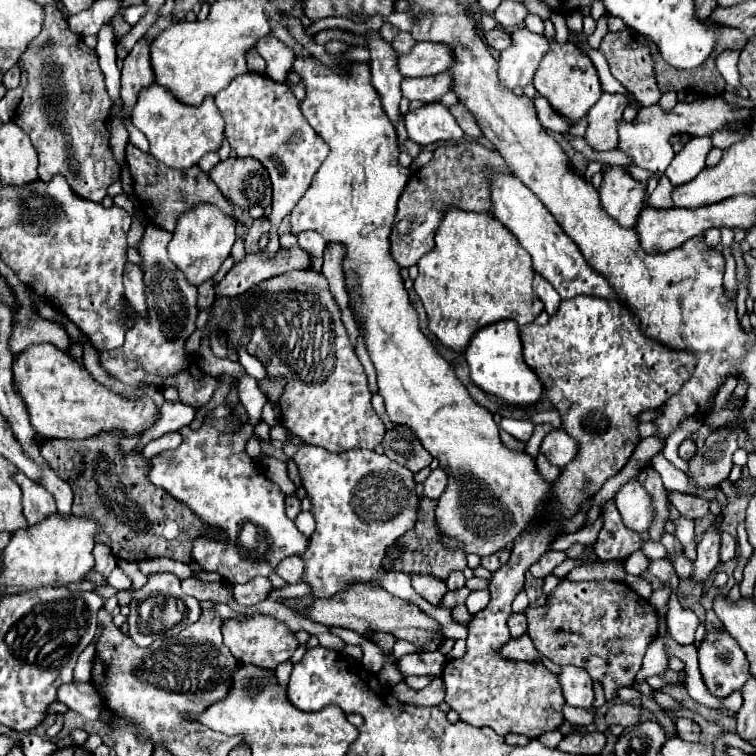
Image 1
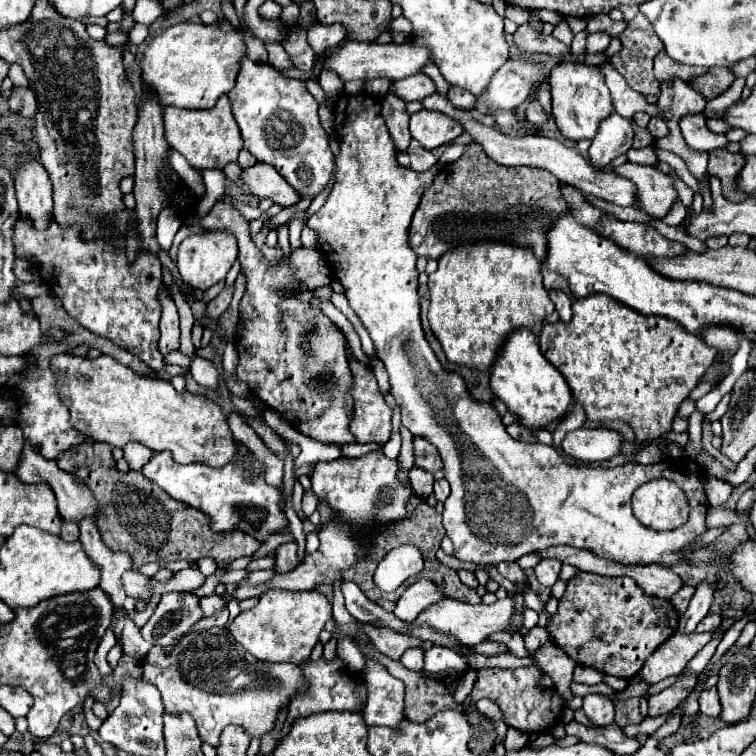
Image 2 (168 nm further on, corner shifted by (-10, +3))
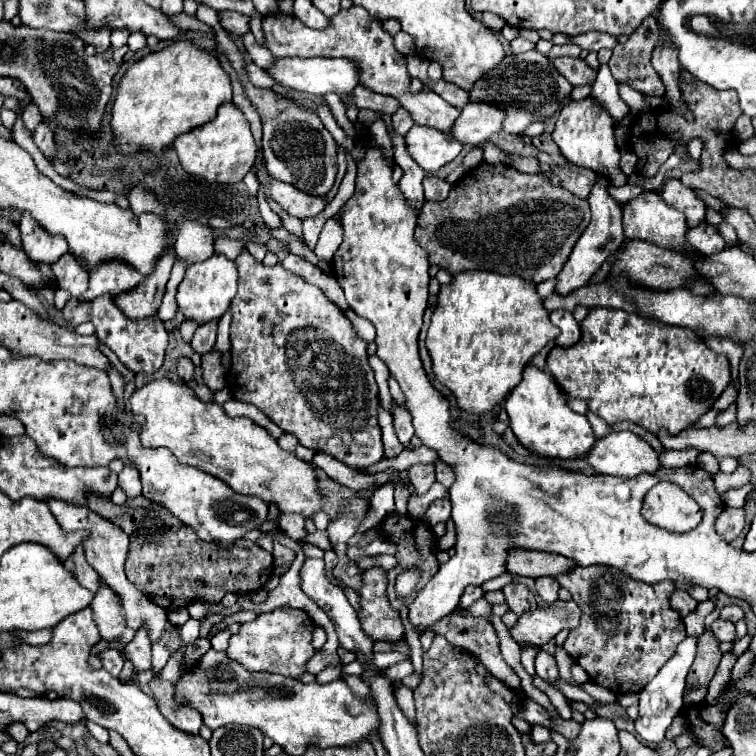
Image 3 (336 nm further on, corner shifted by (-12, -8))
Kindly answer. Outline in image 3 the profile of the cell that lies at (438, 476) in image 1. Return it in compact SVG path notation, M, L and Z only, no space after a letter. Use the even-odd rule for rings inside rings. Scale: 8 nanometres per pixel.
M440 498L440 500L434 500L430 504L430 508L426 510L424 518L434 526L438 522L446 522L450 518L450 500L448 498Z

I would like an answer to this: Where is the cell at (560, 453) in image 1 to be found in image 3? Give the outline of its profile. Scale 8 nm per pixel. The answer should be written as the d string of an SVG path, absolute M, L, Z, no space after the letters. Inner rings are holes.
M630 430L612 432L596 440L594 448L582 456L596 472L632 478L642 472L656 472L660 468L654 448Z

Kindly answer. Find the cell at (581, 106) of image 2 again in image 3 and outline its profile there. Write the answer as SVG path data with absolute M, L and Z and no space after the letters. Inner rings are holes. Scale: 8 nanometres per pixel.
M586 96L584 100L578 100L578 102L576 100L566 102L558 114L552 138L568 162L590 168L602 176L608 176L608 180L612 180L614 186L626 184L626 176L618 168L620 154L614 142L614 120L606 112L606 108L596 104L594 96Z

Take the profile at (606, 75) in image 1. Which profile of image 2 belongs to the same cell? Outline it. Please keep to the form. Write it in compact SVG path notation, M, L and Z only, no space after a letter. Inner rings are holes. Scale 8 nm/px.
M659 117L651 118L648 123L648 129L655 139L662 138L669 133L666 123L664 123L663 119Z

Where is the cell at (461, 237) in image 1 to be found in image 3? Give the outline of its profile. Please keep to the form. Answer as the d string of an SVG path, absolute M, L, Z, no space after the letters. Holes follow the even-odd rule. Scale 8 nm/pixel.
M472 270L452 274L452 282L440 286L438 304L428 326L426 348L432 356L436 378L456 394L458 406L462 410L482 414L506 398L506 394L522 380L522 370L532 360L532 356L556 336L558 328L550 322L548 310L536 292L536 284L520 276Z

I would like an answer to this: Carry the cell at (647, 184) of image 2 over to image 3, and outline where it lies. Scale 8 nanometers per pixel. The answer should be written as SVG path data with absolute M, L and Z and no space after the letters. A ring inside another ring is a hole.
M668 178L662 188L658 190L658 196L672 208L684 212L688 216L688 226L698 226L702 220L704 220L704 214L706 214L706 204L696 198L696 194L686 188L680 180L676 178Z

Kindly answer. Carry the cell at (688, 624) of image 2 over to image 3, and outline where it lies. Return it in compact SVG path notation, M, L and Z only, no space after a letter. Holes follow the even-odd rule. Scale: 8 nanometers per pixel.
M686 636L678 644L674 656L660 668L656 678L650 680L650 684L646 684L646 688L640 692L640 716L636 720L636 732L642 740L652 744L658 744L660 740L664 740L664 732L672 724L672 718L682 712L684 708L682 694L686 686L686 674L696 658L696 644L698 644L698 636Z

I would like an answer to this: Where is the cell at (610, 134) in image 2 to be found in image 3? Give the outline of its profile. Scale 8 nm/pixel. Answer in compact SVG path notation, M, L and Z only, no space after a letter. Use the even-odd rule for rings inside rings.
M598 174L598 180L594 184L594 188L590 190L590 196L588 196L588 204L590 204L590 210L592 210L592 220L588 224L588 228L582 232L580 240L576 242L576 248L572 250L568 262L564 264L562 272L556 276L558 284L556 284L556 292L558 294L570 294L572 290L588 284L588 280L592 278L592 272L596 272L602 262L618 250L618 246L622 244L624 240L624 232L622 232L622 210L620 210L620 204L610 196L608 192L608 178L600 176Z

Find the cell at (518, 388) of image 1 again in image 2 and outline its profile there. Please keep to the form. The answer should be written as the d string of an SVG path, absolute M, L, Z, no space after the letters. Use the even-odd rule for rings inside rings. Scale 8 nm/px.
M516 329L506 339L500 359L490 371L490 389L494 395L504 401L510 413L528 429L546 429L550 423L558 423L566 417L572 405L572 391L560 371L546 361L542 355L536 335L528 329Z

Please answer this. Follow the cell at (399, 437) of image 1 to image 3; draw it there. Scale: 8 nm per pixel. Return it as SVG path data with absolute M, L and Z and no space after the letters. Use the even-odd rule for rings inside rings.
M436 460L436 462L434 462L434 466L436 466L436 480L438 480L440 484L444 484L446 488L450 488L450 486L452 486L452 482L454 482L452 468L450 468L448 464L444 464L442 460Z

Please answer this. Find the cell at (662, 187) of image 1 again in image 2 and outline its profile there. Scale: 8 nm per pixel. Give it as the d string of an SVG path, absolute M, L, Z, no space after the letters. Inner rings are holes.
M677 201L667 215L662 218L662 220L670 226L676 226L683 222L687 213L688 209L681 201Z

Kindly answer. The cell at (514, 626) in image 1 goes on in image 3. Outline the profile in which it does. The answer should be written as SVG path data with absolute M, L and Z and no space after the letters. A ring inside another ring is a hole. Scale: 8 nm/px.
M540 650L536 656L536 674L544 680L554 680L558 678L558 668L556 668L556 660L550 652Z

